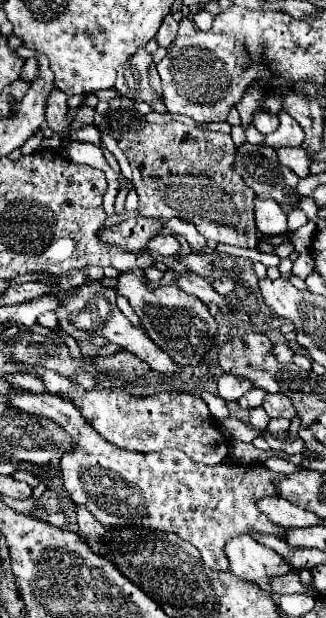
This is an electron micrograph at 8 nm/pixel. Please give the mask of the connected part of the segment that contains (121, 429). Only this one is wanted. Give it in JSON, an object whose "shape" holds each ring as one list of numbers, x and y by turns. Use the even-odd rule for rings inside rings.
{"shape":[[37,368,51,394,61,394,71,398,79,412,89,420,89,424,111,444,131,450,131,452,157,452,163,448,179,448,191,460,199,464,219,464,229,454,229,440,223,430,217,428,215,418,209,414,207,404,189,392,157,394,149,398,135,398,119,388,93,388,83,390,81,386,71,386,69,378,59,376,53,370]]}

